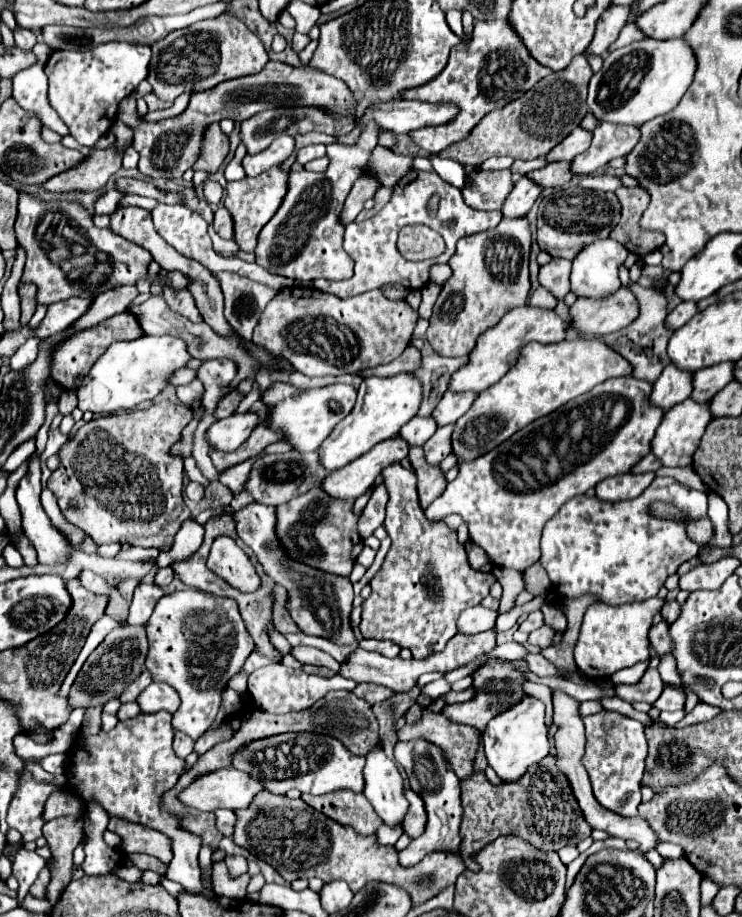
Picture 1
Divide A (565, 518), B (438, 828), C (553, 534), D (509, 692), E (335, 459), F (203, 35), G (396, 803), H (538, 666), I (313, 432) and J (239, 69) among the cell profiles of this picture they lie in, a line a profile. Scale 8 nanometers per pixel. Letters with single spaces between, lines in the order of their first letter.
A C
B
D
E
F J
G
H
I

